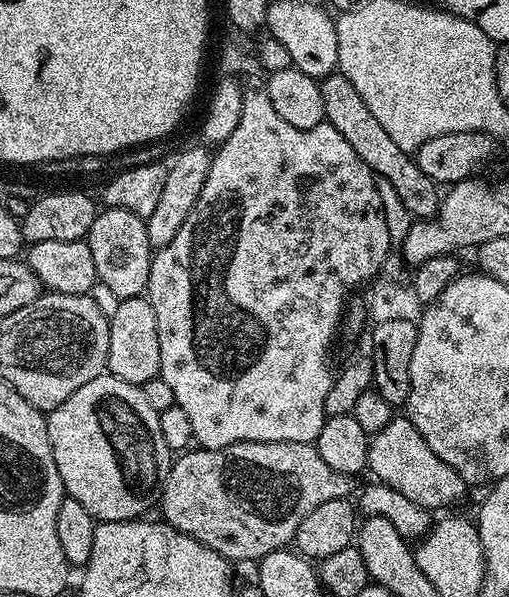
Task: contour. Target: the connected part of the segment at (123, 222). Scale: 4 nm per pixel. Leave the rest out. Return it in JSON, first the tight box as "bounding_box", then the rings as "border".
{"bounding_box":[87,207,155,299],"border":[[[105,207],[98,210],[89,230],[87,242],[95,260],[98,282],[103,287],[105,285],[116,296],[115,298],[134,299],[148,290],[155,248],[149,244],[145,220],[135,213],[127,213],[127,209]]]}

